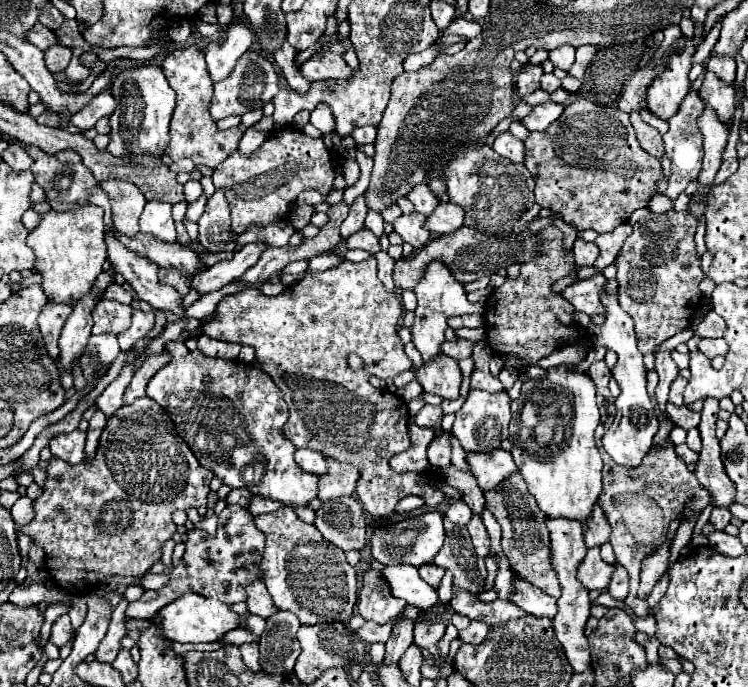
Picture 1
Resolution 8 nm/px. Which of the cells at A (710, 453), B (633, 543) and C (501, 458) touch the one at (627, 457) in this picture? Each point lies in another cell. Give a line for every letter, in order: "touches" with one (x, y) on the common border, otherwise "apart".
A: apart
B: touches (623, 464)
C: apart

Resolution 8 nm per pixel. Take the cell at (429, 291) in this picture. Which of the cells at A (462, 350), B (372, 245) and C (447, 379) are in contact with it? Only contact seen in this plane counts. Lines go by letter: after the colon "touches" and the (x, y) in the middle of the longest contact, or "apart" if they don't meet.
A: touches (441, 347)
B: apart
C: touches (432, 361)

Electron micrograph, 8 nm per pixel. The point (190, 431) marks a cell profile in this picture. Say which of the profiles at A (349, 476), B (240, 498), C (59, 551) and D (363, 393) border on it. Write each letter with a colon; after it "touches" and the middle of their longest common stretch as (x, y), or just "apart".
A: touches (317, 486)
B: touches (245, 489)
C: touches (179, 434)
D: touches (285, 403)

